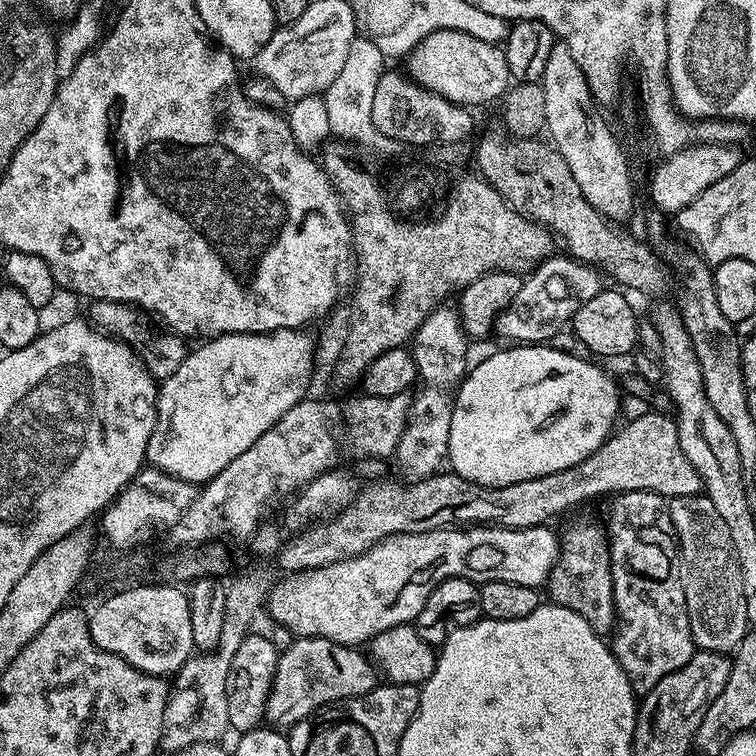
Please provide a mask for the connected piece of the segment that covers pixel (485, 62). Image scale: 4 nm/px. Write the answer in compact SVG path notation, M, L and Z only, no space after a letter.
M454 29L432 32L406 57L406 72L420 87L461 106L499 101L510 87L503 47Z

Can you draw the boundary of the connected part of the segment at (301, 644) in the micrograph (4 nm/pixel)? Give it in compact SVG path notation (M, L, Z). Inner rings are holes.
M302 636L291 642L293 644L285 652L283 649L276 657L276 673L272 679L272 689L264 711L265 721L271 727L277 730L291 730L307 716L314 716L317 712L350 700L354 696L364 696L377 687L378 673L372 667L371 659L363 651L347 644L335 644L334 641L321 636Z

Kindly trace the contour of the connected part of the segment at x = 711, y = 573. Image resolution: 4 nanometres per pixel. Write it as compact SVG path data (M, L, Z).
M706 495L674 497L667 501L668 513L676 531L676 547L680 550L680 581L686 598L686 614L690 618L690 634L697 649L705 652L731 653L739 648L750 631L746 598L742 590L742 574L732 552L730 530L722 522L722 514L714 510L714 502Z

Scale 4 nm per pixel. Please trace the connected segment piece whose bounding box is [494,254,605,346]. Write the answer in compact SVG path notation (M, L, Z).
M553 254L541 260L527 273L514 302L510 302L510 306L500 312L494 329L495 335L500 335L504 342L515 342L520 346L551 341L551 336L563 324L565 327L581 306L601 292L605 287L603 279L605 277L599 267L574 260L567 254Z

